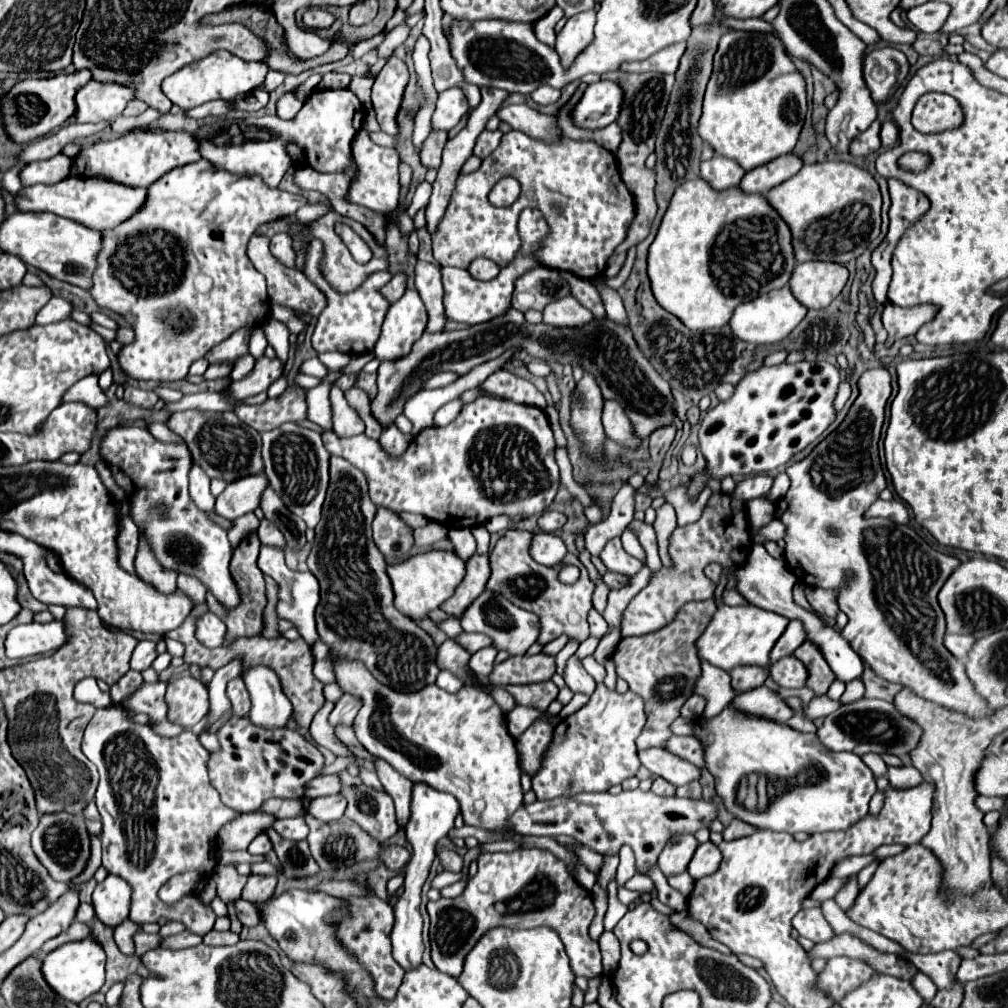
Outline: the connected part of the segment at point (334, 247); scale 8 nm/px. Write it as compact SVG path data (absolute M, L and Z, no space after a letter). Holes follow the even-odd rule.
M328 212L328 214L324 214L320 220L312 222L310 228L312 228L314 238L320 238L322 244L324 244L324 256L322 256L322 262L320 262L320 272L322 272L322 276L326 278L326 282L328 282L336 292L348 294L348 292L356 290L370 274L378 272L378 270L388 270L388 252L386 252L386 246L380 246L380 244L374 240L374 236L372 236L362 224L358 224L358 222L350 220L350 218L344 218L344 216L336 214L336 212ZM338 222L348 224L356 234L366 234L366 242L368 242L368 246L370 246L372 252L374 252L374 256L372 256L372 260L370 260L368 264L362 266L362 264L356 264L356 262L354 262L354 258L350 256L348 248L344 246L344 242L340 240L340 236L334 232L334 224L338 224ZM330 270L332 270L332 278L330 278Z

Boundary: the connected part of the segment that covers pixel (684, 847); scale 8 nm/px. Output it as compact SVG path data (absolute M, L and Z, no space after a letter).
M678 834L678 838L670 838L662 854L658 856L658 866L664 872L664 876L674 876L684 872L696 848L698 840L694 838L694 834Z

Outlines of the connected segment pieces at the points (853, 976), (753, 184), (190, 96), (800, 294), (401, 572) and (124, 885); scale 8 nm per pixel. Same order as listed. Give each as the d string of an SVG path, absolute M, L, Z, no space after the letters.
M832 958L818 976L818 988L824 990L836 1002L840 1002L846 992L854 990L870 976L874 976L874 970L860 960Z
M786 154L782 158L774 158L774 162L762 164L758 168L746 172L746 176L740 182L740 188L748 194L752 194L752 192L766 194L774 186L792 178L802 166L804 166L804 160L796 154Z
M214 50L200 62L186 64L182 70L164 78L162 92L170 98L172 104L176 104L184 110L190 110L190 108L196 108L210 100L230 100L238 94L252 92L254 88L264 84L268 70L270 68L264 62L244 62L226 50Z
M804 262L796 264L790 288L798 302L806 308L826 308L846 286L848 270L836 262Z
M430 550L424 554L416 554L400 564L388 566L388 576L394 586L396 594L396 608L406 614L408 618L426 618L430 610L436 610L446 598L450 598L456 590L456 586L462 582L466 574L466 562L456 552L442 552L442 550Z
M108 874L94 890L94 910L96 916L106 926L118 926L122 920L128 918L130 910L130 884L124 878L118 878L114 874Z

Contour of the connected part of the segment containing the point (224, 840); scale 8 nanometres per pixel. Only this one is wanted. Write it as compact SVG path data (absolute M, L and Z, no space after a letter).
M262 810L250 814L238 814L234 820L226 822L220 828L216 844L222 850L246 850L248 844L254 840L254 836L270 828L274 822L276 818Z

